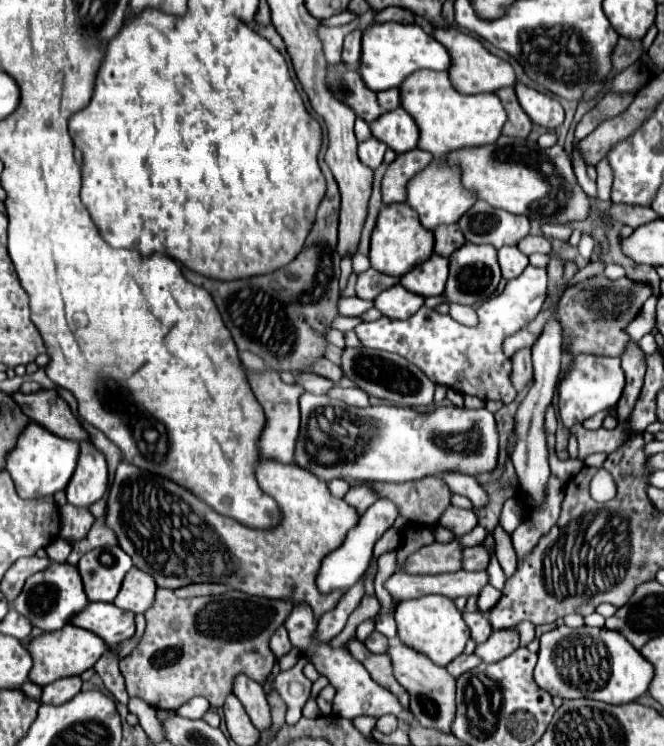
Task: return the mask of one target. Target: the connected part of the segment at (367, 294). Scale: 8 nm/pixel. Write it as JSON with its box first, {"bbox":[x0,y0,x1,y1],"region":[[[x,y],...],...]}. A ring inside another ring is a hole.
{"bbox":[355,269,399,299],"region":[[[367,269],[365,273],[359,273],[357,285],[355,285],[355,293],[361,299],[373,299],[385,287],[391,287],[391,285],[397,285],[397,283],[399,283],[397,277],[391,277],[391,275],[385,275],[385,273]]]}

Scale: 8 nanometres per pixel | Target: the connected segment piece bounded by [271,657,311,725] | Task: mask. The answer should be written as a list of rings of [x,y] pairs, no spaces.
[[[301,657],[293,669],[281,671],[271,683],[287,705],[287,723],[289,725],[295,725],[301,719],[301,709],[309,699],[311,681],[303,675],[305,663],[307,663],[307,659]]]

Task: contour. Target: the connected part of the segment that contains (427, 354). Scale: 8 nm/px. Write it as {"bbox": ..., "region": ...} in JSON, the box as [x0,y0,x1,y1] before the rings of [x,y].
{"bbox":[355,265,545,403],"region":[[[529,265],[517,279],[511,279],[507,283],[503,293],[487,299],[485,303],[481,303],[481,307],[477,307],[479,325],[473,329],[457,323],[451,315],[441,315],[423,305],[405,321],[391,321],[381,317],[377,321],[357,325],[355,333],[361,345],[397,353],[409,359],[413,365],[421,367],[421,371],[425,371],[429,379],[435,379],[435,383],[447,385],[457,393],[475,395],[483,401],[499,399],[503,403],[511,403],[517,391],[509,381],[511,361],[503,355],[501,343],[505,335],[513,335],[513,331],[519,331],[541,311],[545,301],[545,283],[545,269]]]}

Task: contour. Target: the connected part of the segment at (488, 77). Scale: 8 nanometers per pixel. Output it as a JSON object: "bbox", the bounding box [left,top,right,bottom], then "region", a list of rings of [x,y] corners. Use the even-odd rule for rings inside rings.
{"bbox":[433,27,515,95],"region":[[[455,27],[451,29],[441,29],[441,31],[433,31],[435,39],[453,55],[453,71],[449,71],[451,81],[455,85],[457,91],[473,95],[473,93],[495,93],[497,89],[503,87],[511,87],[515,83],[515,71],[511,67],[509,61],[495,57],[493,53],[489,53],[481,41],[473,35],[467,35]]]}

